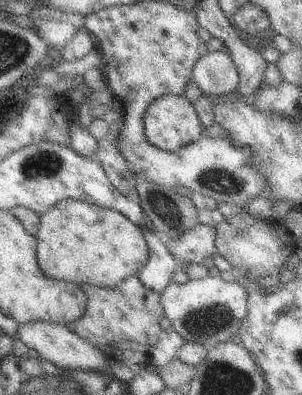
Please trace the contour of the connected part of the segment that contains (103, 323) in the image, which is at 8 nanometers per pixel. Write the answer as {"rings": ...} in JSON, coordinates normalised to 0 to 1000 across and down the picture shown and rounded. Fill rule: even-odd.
{"rings":[[[437,696],[371,729],[305,724],[291,716],[272,716],[265,729],[288,752],[288,782],[268,808],[222,823],[228,838],[344,889],[424,863],[454,863],[490,876],[520,868],[526,841],[536,835],[530,818],[543,805],[543,772],[526,742],[487,732],[457,696]]]}

